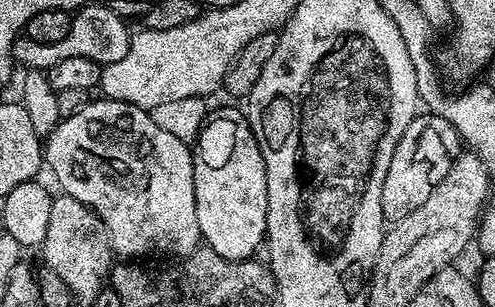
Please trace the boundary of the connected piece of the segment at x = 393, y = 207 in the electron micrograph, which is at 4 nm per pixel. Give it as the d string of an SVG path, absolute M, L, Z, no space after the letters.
M429 111L414 117L408 123L408 131L400 135L400 143L396 143L396 155L392 155L392 163L388 163L388 175L384 175L384 191L380 194L380 207L384 219L393 223L412 215L428 195L448 175L454 158L460 152L460 138L456 127L448 123L448 119L437 117Z

